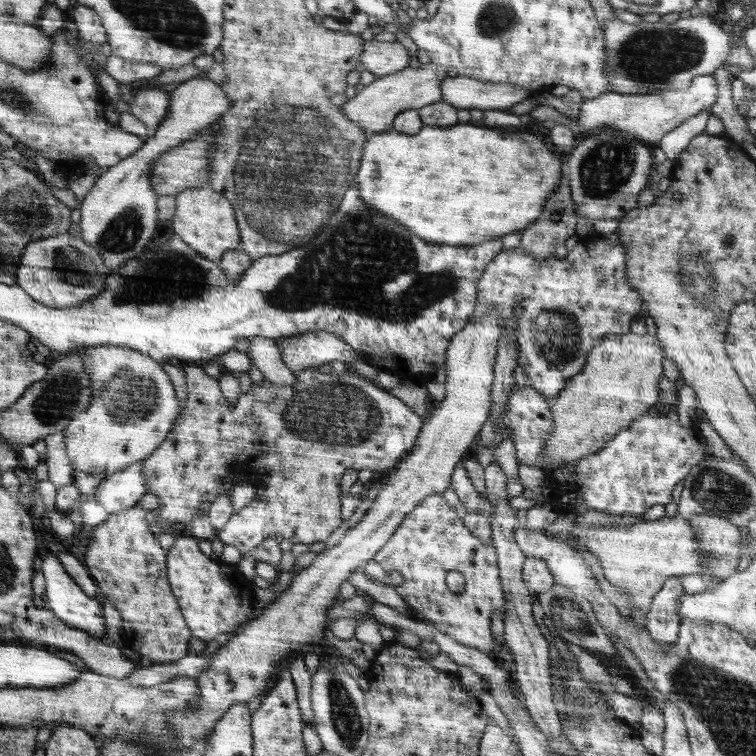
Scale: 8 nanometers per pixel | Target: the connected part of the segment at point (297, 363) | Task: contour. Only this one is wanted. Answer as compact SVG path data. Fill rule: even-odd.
M325 330L286 336L279 339L278 347L285 365L293 373L326 362L343 368L344 362L358 358L345 339Z

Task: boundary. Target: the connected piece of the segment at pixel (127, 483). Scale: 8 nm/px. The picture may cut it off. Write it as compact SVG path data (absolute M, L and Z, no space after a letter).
M143 462L108 475L96 488L94 498L109 512L118 513L138 504L146 493Z

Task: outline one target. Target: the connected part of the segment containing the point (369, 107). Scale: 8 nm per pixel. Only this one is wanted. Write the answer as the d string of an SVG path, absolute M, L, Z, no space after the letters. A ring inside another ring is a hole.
M435 63L424 64L418 68L406 67L404 70L378 77L363 88L358 87L356 96L342 105L341 110L346 118L365 130L368 138L372 138L375 134L392 130L393 121L398 113L408 109L420 109L444 100L441 82L446 77L447 71Z

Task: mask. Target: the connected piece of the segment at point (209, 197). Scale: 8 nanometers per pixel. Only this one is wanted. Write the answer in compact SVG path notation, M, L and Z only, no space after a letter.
M210 187L184 190L176 195L176 213L171 219L172 232L188 243L194 251L204 258L219 264L228 251L238 250L241 234L232 204L224 195L213 191Z

